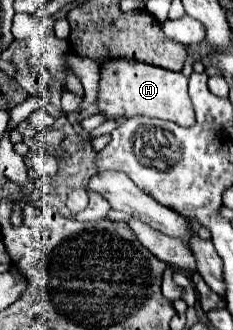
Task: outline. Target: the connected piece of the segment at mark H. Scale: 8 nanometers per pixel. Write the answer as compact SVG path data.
M111 59L101 67L97 97L99 111L113 119L147 115L191 127L195 123L195 113L191 99L187 95L187 81L189 79L183 73L165 71L161 67L139 63L135 59Z

